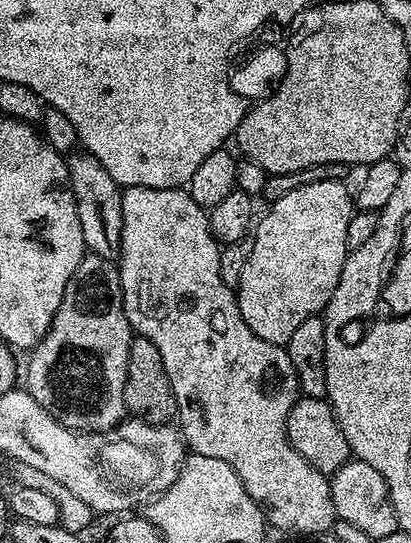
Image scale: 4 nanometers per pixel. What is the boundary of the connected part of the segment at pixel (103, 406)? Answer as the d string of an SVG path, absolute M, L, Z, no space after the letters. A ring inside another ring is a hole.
M87 253L86 257L82 259L82 263L76 268L74 275L70 277L70 283L64 292L64 300L60 300L60 308L56 312L48 332L40 339L37 346L29 351L28 358L30 358L30 363L24 366L24 389L30 393L32 400L36 400L36 404L43 406L57 422L64 424L64 428L79 430L81 434L104 434L113 431L113 426L122 417L127 417L128 414L126 401L124 400L124 384L128 376L128 352L130 351L131 337L132 331L128 324L128 316L124 312L124 304L122 303L122 285L120 284L117 265L111 259Z

